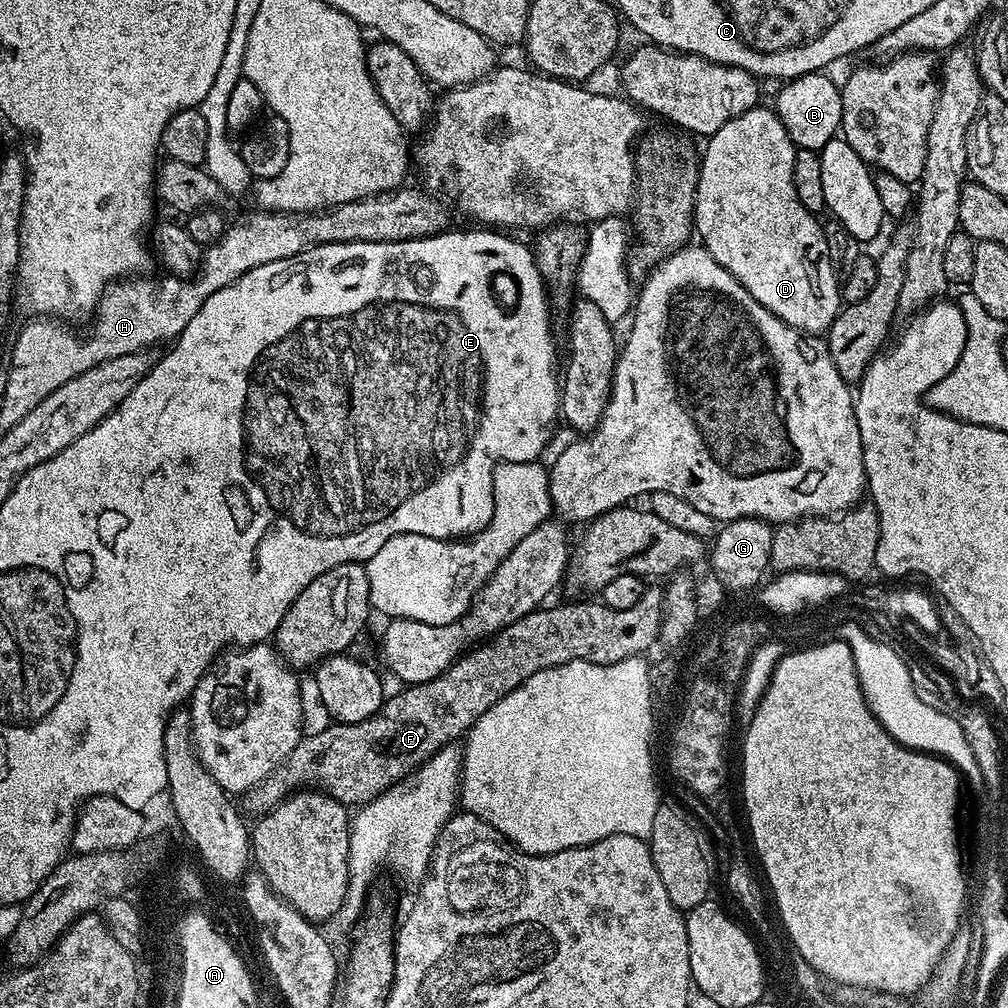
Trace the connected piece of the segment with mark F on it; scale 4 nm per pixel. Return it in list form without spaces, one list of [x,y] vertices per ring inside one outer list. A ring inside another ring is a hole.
[[[645,587],[644,593],[638,598],[638,602],[634,602],[634,606],[630,606],[630,610],[607,608],[603,602],[572,603],[576,604],[560,604],[557,608],[541,606],[535,612],[526,614],[518,622],[495,633],[490,642],[481,643],[467,654],[461,655],[456,663],[447,668],[438,678],[425,684],[405,687],[400,690],[404,692],[396,692],[393,696],[391,693],[385,699],[383,706],[368,720],[349,724],[332,722],[329,723],[329,728],[324,728],[313,736],[301,735],[298,746],[290,750],[288,757],[261,784],[256,784],[249,792],[243,793],[242,800],[245,808],[243,811],[256,812],[255,814],[273,812],[293,792],[311,788],[333,796],[338,803],[345,806],[366,805],[371,800],[377,800],[387,788],[415,772],[438,749],[459,741],[459,736],[463,732],[465,735],[476,723],[478,717],[486,714],[486,710],[490,710],[494,702],[513,692],[519,684],[524,684],[526,678],[547,668],[562,666],[575,660],[590,663],[598,660],[601,664],[622,662],[631,656],[647,653],[647,648],[652,643],[654,645],[657,643],[660,635],[660,613],[664,611],[664,598],[659,587]]]

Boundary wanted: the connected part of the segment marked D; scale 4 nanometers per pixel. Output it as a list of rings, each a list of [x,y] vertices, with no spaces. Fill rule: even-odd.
[[[757,106],[746,110],[746,114],[738,114],[738,118],[730,118],[730,122],[726,122],[726,126],[722,126],[722,130],[718,130],[712,136],[707,137],[705,144],[708,145],[704,148],[704,156],[702,152],[702,155],[699,157],[700,177],[696,183],[694,232],[697,237],[700,235],[699,243],[711,254],[714,262],[718,262],[718,266],[730,270],[730,274],[734,274],[734,278],[738,278],[738,282],[742,282],[742,286],[746,286],[746,290],[750,290],[753,298],[758,302],[762,302],[762,306],[766,306],[766,310],[770,310],[770,314],[782,318],[782,322],[794,326],[799,332],[805,334],[824,334],[827,333],[829,326],[835,322],[836,316],[842,307],[838,273],[832,267],[828,257],[828,247],[826,246],[822,224],[816,221],[819,219],[817,219],[813,212],[806,210],[806,206],[802,206],[802,202],[798,202],[798,190],[794,190],[794,174],[792,171],[794,170],[794,158],[796,157],[797,147],[786,134],[786,130],[776,116],[775,111],[771,107],[764,107]]]

